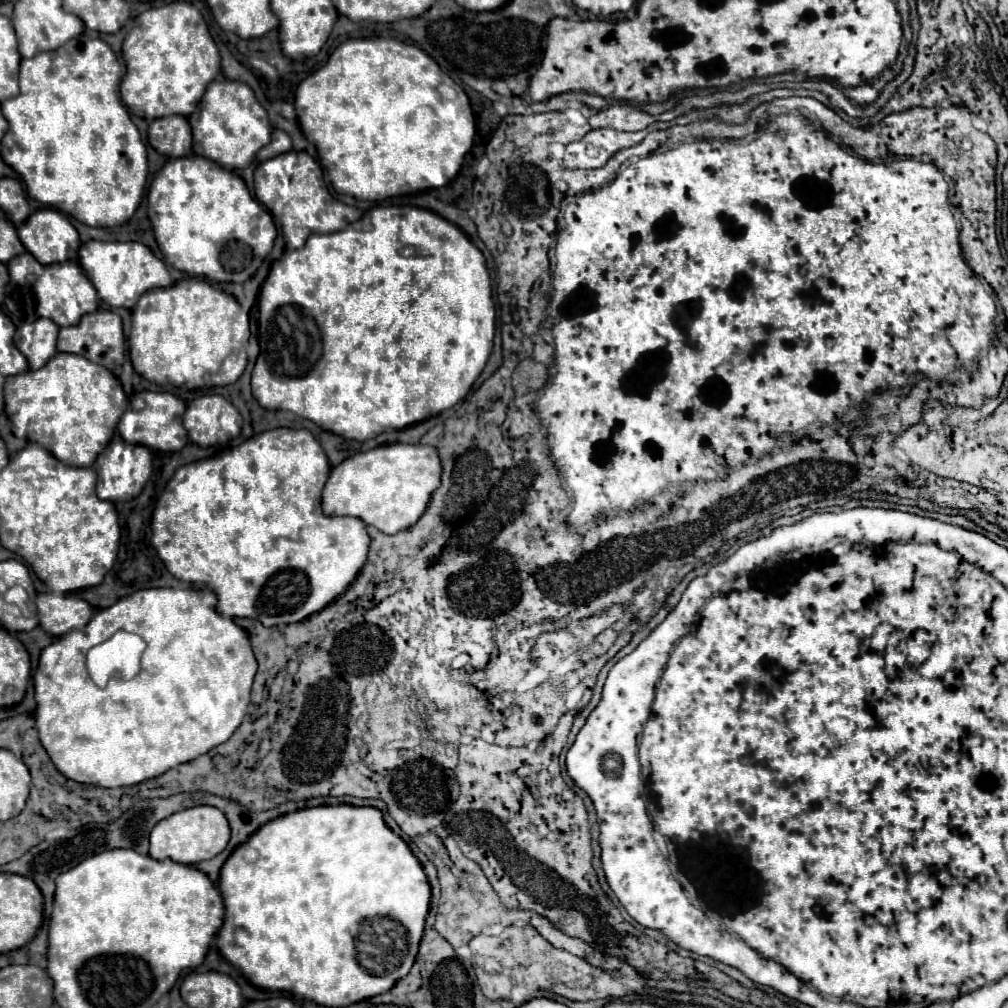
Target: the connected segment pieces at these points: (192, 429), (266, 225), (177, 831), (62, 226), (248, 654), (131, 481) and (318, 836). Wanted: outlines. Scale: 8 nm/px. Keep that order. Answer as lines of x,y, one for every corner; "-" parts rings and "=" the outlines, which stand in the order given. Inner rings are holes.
200,395
200,397
196,397
194,401
190,401
188,404
182,421
184,421
184,427
186,427
190,441
194,441
200,447
226,443
226,441
238,437
240,429
242,429
242,415
222,395
=
200,155
168,159
168,163
156,173
148,189
148,217
166,263
218,283
244,283
250,279
272,251
278,233
272,215
252,199
244,179
=
210,805
188,807
178,813
172,813
170,817
154,825
154,829
150,831
150,857
158,861
172,859
176,863
194,865
198,861
212,859
220,851
224,851
224,847
228,845
228,839
230,839
228,819
224,817
224,813
220,813
220,809
=
40,209
18,227
18,237
26,251
40,263
62,263
76,255
80,249
78,231
62,211
=
140,589
140,591
132,593
132,595
122,597
112,607
100,609
84,629
66,633
64,637
58,637
54,643
50,643
46,649
42,649
40,663
38,663
38,669
34,673
34,697
36,697
36,703
38,703
38,707
34,711
36,729
40,733
40,741
44,743
44,749
48,751
52,763
56,765
56,769
64,777
68,777
68,779
72,779
76,783
86,783
86,785
96,785
96,787
110,787
110,789
124,787
124,785
136,785
136,783
142,783
146,779
158,777
158,775
166,773
168,769
172,769
172,767
176,767
180,763
192,761
192,759
208,753
216,745
228,741
230,735
238,729
238,725
244,719
246,707
250,703
250,689
252,689
252,679
256,675
256,667
258,667
258,663
256,663
256,657
252,653
246,631
240,629
230,617
224,617
222,613
216,611
216,595
210,589
-
120,629
128,631
128,633
136,633
146,641
148,647
144,651
142,671
130,681
122,681
118,675
114,675
108,681
108,685
102,689
90,679
90,675
86,671
86,653
88,653
90,647
110,639
=
118,433
112,437
104,453
94,463
94,469
98,473
98,497
118,503
118,501
130,501
144,489
146,481
152,475
152,451
144,445
128,445
=
320,805
312,809
298,809
264,823
256,833
252,833
252,837
244,845
240,845
226,859
226,863
222,865
218,889
224,899
226,915
216,937
216,947
220,949
224,959
228,959
234,967
238,965
238,969
258,987
272,991
288,991
324,1007
344,1007
386,993
398,979
408,975
418,951
430,905
430,883
410,847
384,823
380,809
354,805

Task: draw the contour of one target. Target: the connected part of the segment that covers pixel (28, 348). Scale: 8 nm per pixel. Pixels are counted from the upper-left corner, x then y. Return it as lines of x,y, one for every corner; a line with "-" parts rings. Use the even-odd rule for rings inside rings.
36,319
20,325
14,335
14,345
28,359
30,369
40,369
50,357
56,355
58,325
48,319

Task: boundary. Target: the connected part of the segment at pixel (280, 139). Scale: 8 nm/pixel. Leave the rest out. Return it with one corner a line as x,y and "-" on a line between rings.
274,129
274,131
272,131
272,141
270,141
264,149
258,151
258,159
260,159
260,161
266,161
266,159
272,159
272,157
276,157
276,155
282,155
282,153
286,153
286,151
290,151
290,149
292,149
290,137
288,137
284,131

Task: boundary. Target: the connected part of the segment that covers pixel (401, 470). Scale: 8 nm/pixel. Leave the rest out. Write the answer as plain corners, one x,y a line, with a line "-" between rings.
390,443
364,453
356,453
332,469
322,493
322,511
326,515
360,517
382,533
394,535
412,527
424,513
430,495
440,485
440,457
430,445

